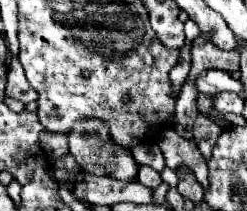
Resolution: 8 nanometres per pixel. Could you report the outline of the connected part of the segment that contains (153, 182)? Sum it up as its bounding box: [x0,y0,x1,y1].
[138,166,162,190]

